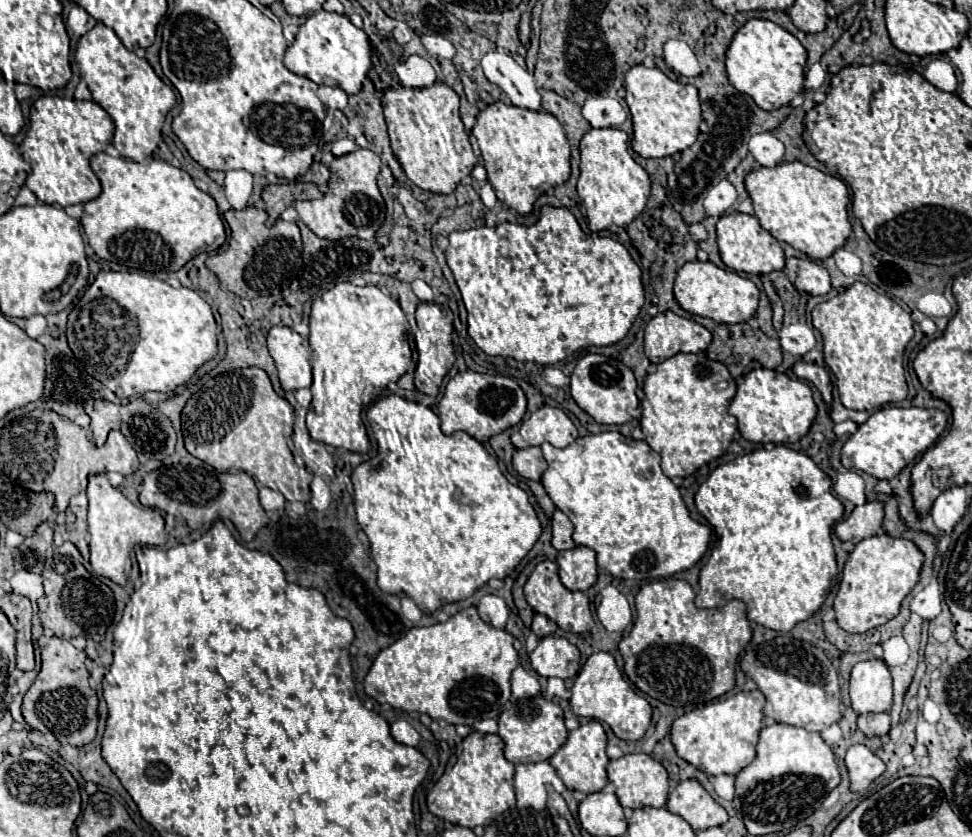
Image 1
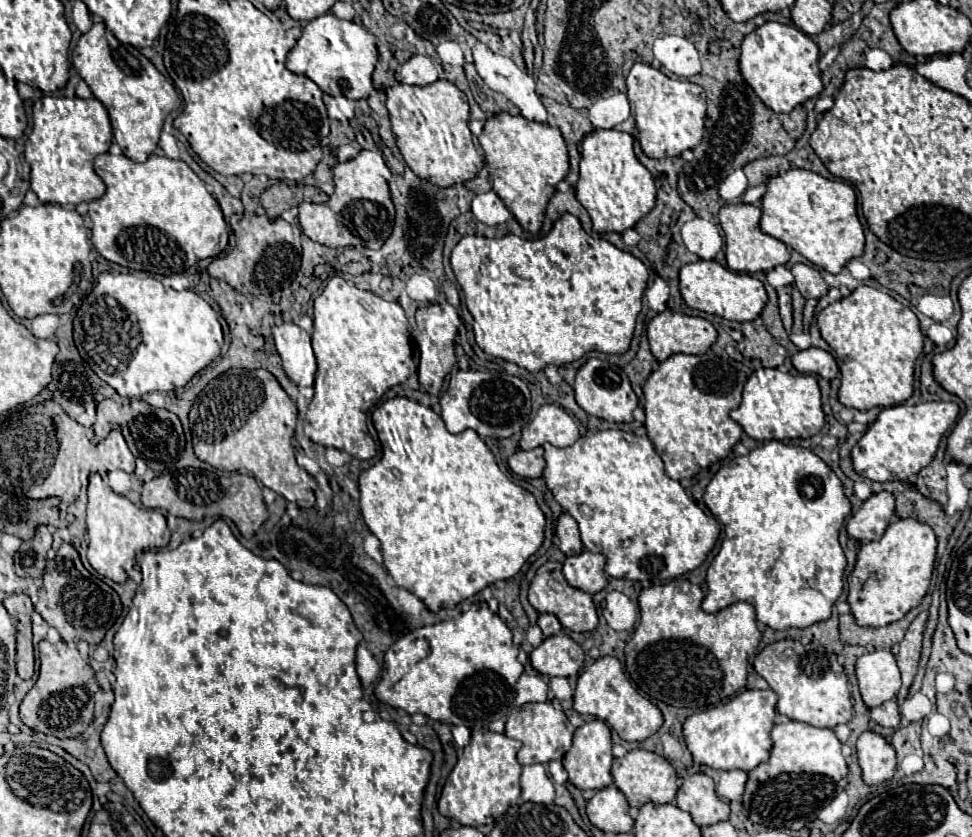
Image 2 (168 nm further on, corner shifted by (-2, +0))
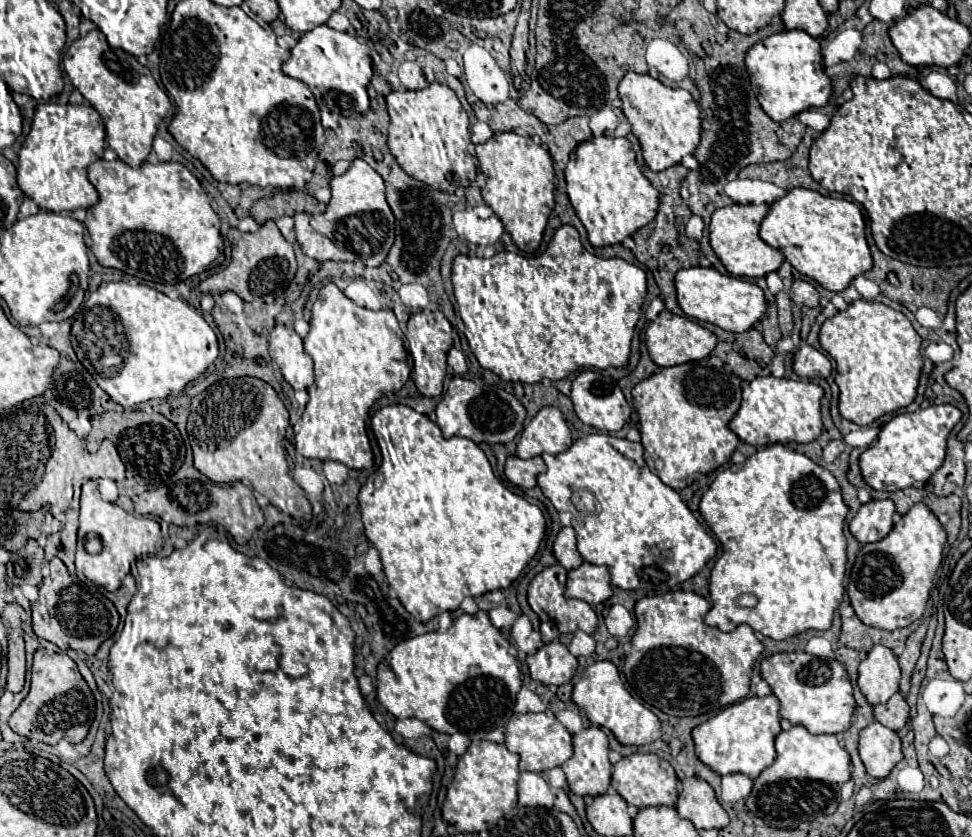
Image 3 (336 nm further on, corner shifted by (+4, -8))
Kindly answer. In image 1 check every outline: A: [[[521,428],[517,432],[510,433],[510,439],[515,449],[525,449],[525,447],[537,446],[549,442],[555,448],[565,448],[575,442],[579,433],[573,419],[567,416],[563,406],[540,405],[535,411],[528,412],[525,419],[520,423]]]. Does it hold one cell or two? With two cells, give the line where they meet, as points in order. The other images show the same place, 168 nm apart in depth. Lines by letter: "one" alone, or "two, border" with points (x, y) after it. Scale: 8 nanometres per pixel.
A: one

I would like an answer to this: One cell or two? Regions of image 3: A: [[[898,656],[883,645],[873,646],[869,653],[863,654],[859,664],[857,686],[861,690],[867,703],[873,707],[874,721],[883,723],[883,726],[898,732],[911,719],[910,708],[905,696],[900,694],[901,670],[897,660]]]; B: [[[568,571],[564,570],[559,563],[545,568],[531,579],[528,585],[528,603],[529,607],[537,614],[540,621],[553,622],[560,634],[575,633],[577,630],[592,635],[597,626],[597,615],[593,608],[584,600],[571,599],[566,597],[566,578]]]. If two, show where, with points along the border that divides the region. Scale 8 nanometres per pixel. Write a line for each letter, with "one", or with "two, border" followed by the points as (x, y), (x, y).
A: two, border (899, 693), (896, 692), (885, 702), (878, 703), (873, 707)
B: one

